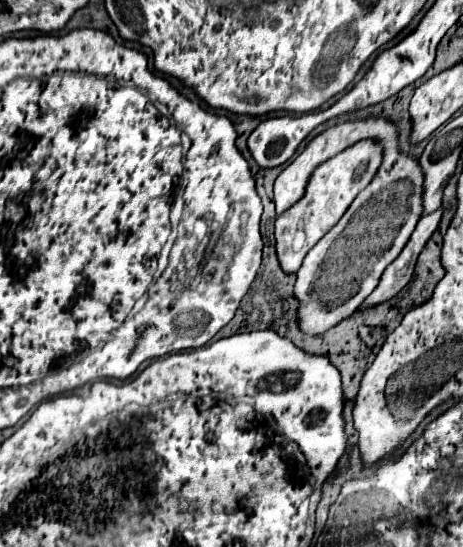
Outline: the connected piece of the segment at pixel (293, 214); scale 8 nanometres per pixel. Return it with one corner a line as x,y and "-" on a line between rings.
360,141
322,163
310,177
304,197
276,219
276,255
284,273
296,273
306,253
344,215
354,197
370,183
382,161
382,149
374,141

